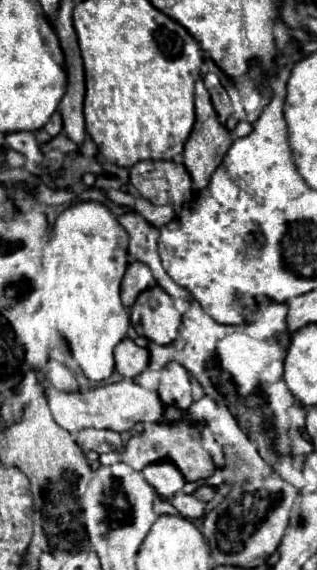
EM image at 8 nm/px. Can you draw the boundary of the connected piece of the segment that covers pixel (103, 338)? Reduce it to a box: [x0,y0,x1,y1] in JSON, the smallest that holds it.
[43,202,129,382]

